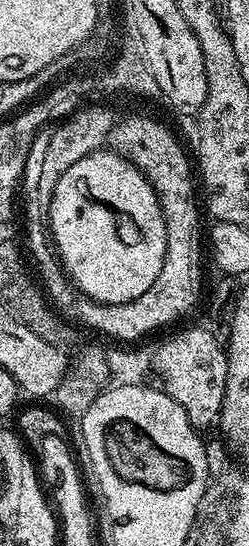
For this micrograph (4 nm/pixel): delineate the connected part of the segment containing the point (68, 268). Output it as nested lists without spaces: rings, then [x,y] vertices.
[[[113,149],[89,151],[82,159],[74,158],[70,168],[59,177],[51,197],[49,234],[70,281],[95,302],[125,303],[142,297],[155,284],[159,271],[163,269],[167,232],[157,194],[145,174],[130,159]]]

